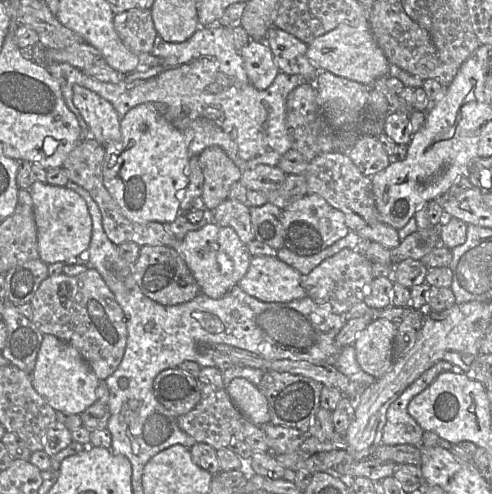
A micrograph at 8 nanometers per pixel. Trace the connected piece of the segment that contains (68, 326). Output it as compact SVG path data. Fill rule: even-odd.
M93 267L76 276L49 275L31 299L33 324L42 334L52 334L75 347L100 380L120 365L127 344L127 323L114 294Z

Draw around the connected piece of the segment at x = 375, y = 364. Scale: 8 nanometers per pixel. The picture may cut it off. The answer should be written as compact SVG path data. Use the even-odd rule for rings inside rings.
M377 319L358 334L353 346L356 360L365 373L377 379L389 371L397 333L395 322Z

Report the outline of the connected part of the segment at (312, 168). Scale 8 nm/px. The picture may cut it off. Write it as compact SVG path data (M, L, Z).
M342 153L321 154L309 162L304 175L307 178L308 193L324 199L332 208L342 212L349 230L357 233L362 240L378 243L389 250L399 246L401 240L398 230L380 220L375 205L371 177L363 175L347 155Z

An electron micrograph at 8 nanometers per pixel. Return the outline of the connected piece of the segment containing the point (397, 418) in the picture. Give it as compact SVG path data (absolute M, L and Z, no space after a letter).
M439 361L419 378L417 378L405 391L389 406L387 420L383 429L382 444L384 445L413 445L421 447L424 430L409 415L410 401L424 391L434 380L444 372L452 371L456 374L464 372L447 361Z

